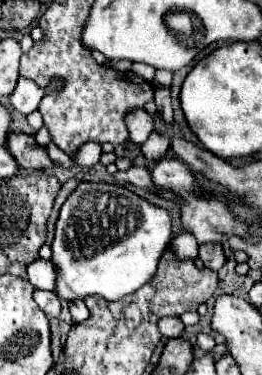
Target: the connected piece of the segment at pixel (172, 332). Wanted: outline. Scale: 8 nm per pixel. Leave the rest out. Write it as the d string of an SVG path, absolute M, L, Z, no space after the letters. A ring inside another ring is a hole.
M163 317L161 321L159 321L159 331L161 331L161 335L163 337L167 337L167 339L171 339L171 337L181 337L181 333L183 333L183 321L179 319L179 317Z

